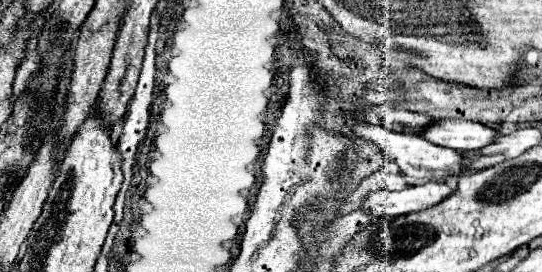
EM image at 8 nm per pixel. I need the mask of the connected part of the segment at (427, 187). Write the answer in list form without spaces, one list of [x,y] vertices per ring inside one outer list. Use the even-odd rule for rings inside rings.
[[[426,182],[420,186],[410,186],[400,192],[390,192],[386,188],[372,192],[364,198],[362,210],[366,210],[370,216],[402,216],[406,212],[430,208],[438,202],[442,202],[446,196],[454,192],[452,186],[446,182]]]

